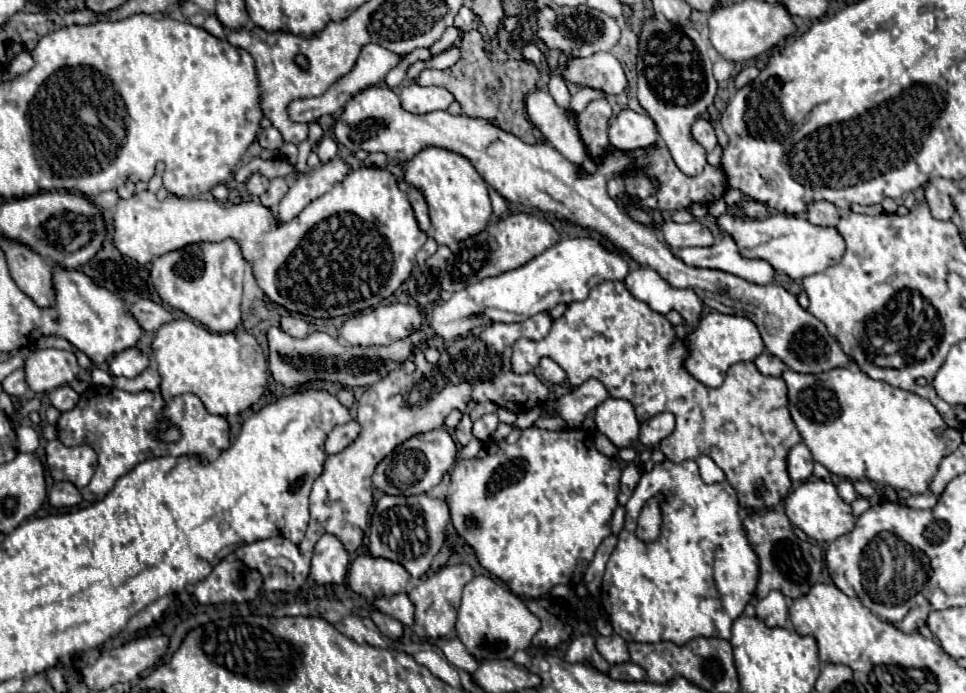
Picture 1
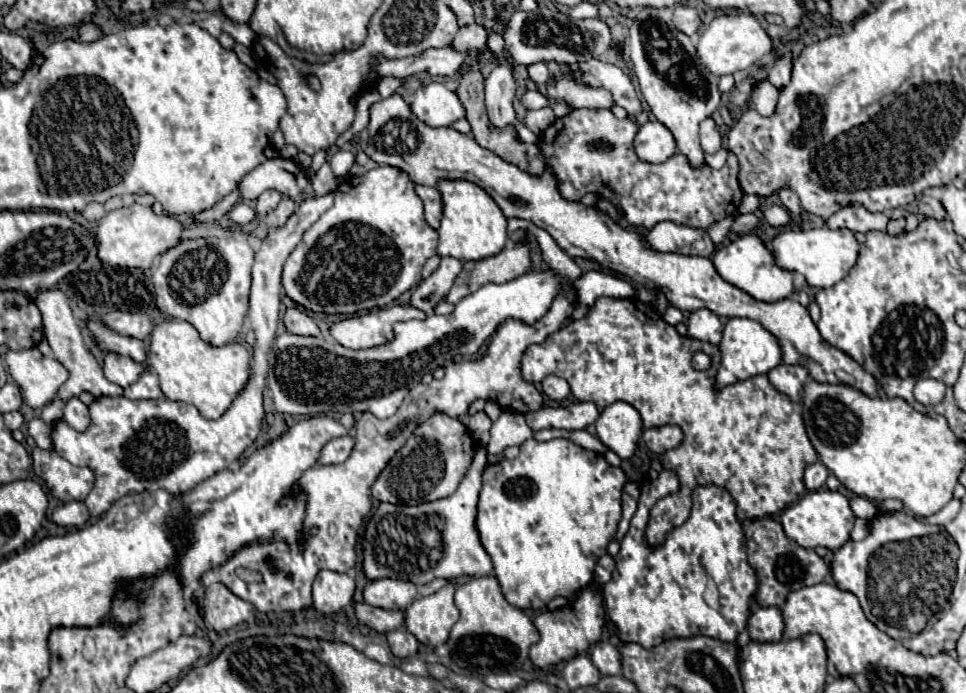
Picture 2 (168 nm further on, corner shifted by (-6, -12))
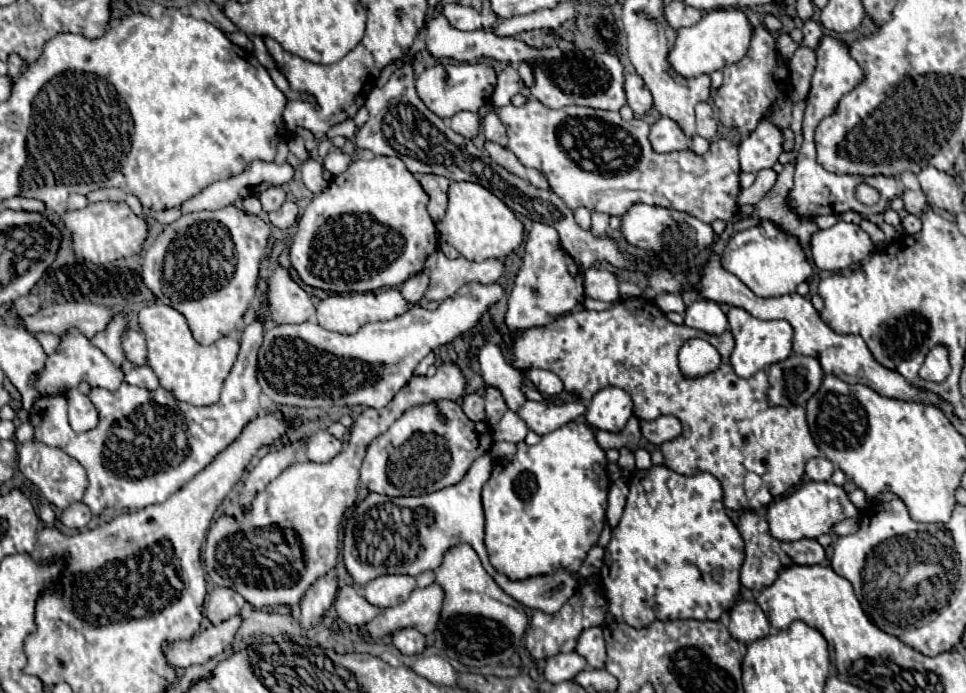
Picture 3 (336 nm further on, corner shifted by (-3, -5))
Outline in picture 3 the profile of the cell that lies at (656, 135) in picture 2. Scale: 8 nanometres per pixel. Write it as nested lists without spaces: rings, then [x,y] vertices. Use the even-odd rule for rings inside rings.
[[[662,116],[650,128],[650,142],[656,152],[674,152],[674,150],[688,150],[692,140],[672,118]]]

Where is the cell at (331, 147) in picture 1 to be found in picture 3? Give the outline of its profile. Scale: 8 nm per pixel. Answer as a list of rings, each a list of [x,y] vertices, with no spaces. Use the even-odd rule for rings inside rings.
[[[332,148],[330,152],[328,152],[328,156],[324,158],[324,170],[328,170],[330,174],[342,174],[346,168],[348,168],[348,164],[350,164],[350,156],[348,154],[344,154],[342,150],[338,150],[338,148]]]

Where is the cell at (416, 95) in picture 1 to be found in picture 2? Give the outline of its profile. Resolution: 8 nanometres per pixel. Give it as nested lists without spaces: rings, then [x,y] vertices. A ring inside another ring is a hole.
[[[429,83],[417,89],[409,103],[413,115],[429,127],[447,127],[465,117],[465,109],[457,95],[443,83]]]

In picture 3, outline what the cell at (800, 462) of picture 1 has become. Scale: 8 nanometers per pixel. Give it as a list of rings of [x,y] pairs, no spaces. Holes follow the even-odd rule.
[[[816,456],[806,464],[806,476],[810,480],[830,480],[832,472],[834,472],[834,464],[824,456]]]

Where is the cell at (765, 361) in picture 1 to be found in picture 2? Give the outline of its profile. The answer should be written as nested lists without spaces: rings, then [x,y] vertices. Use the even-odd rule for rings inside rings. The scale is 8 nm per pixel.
[[[781,363],[775,369],[771,369],[767,375],[771,385],[775,385],[775,389],[785,393],[793,401],[799,401],[803,397],[803,383],[809,379],[809,373],[801,365]]]

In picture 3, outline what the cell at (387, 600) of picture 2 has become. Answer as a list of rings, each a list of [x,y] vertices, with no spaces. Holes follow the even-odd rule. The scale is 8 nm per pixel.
[[[380,576],[364,586],[364,598],[378,608],[388,608],[404,602],[414,588],[416,580],[412,576]]]

